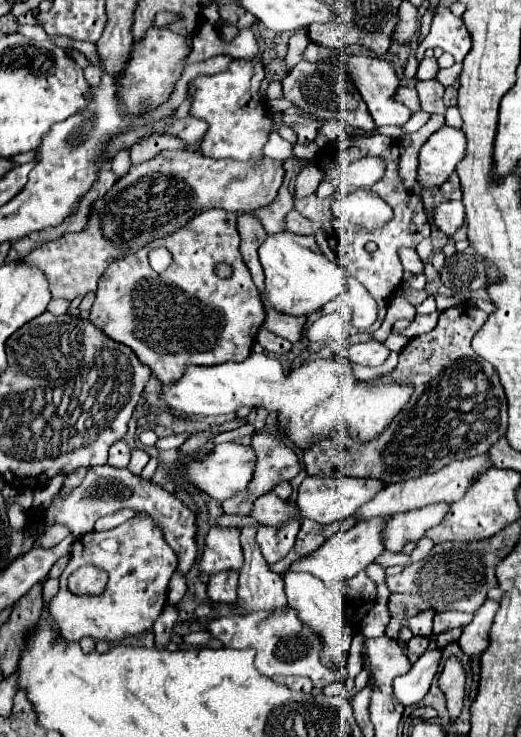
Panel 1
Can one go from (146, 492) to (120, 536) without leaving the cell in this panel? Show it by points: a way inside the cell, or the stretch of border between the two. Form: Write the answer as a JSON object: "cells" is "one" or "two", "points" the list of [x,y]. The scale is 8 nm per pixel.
{"cells":"two","points":[[136,512],[147,512],[152,517],[152,520],[155,520],[155,523],[165,536],[165,541],[177,554],[178,565],[176,572]]}

